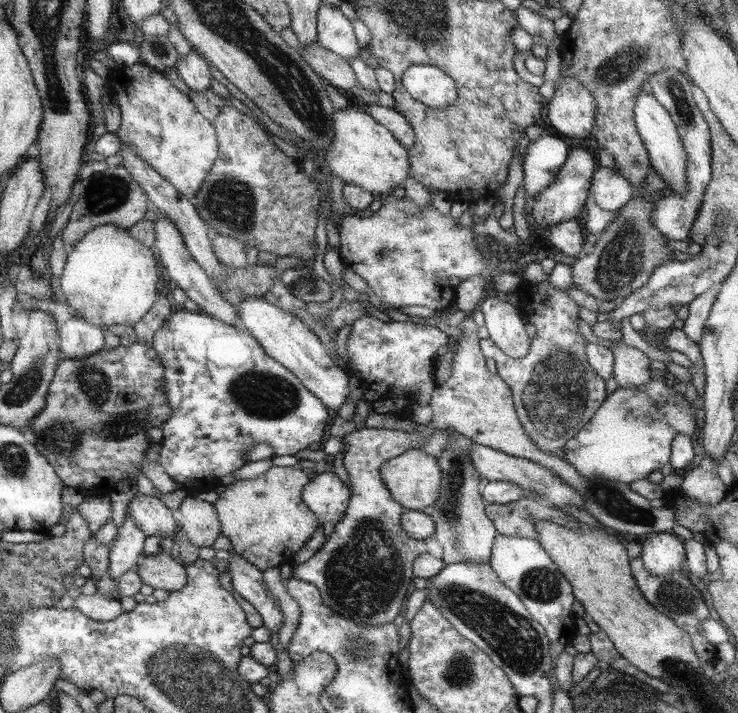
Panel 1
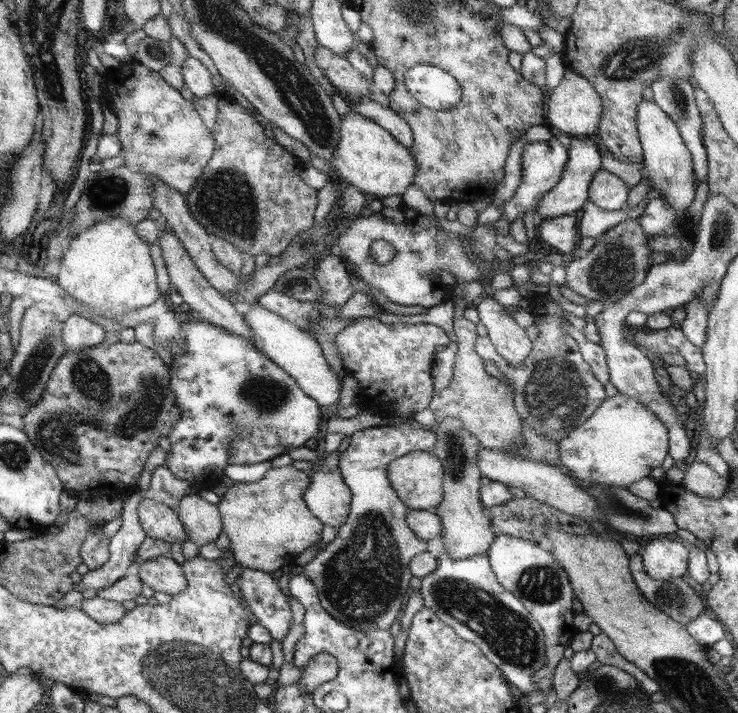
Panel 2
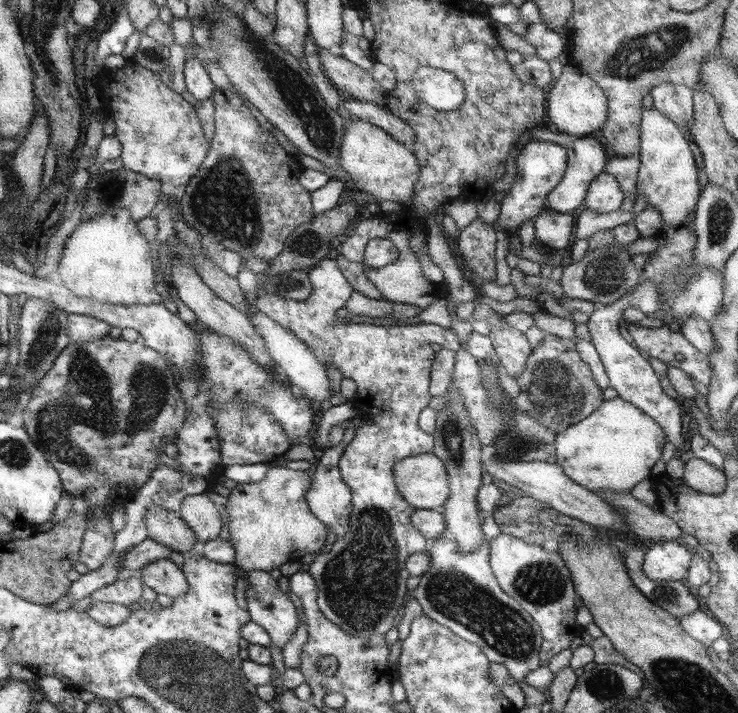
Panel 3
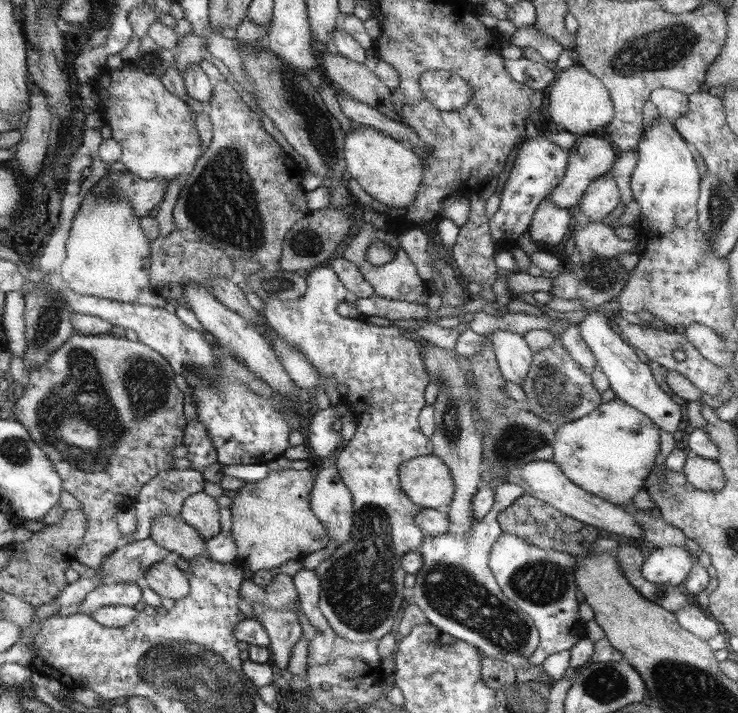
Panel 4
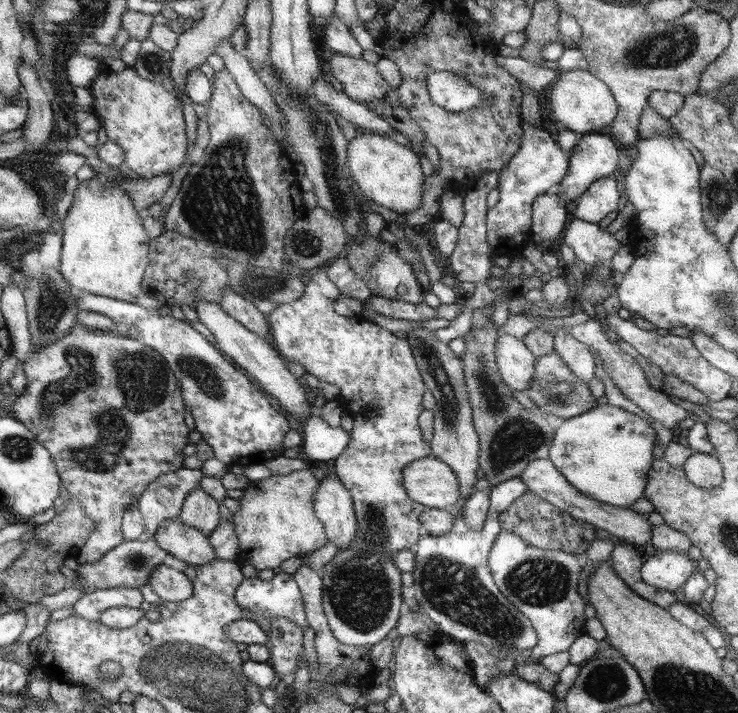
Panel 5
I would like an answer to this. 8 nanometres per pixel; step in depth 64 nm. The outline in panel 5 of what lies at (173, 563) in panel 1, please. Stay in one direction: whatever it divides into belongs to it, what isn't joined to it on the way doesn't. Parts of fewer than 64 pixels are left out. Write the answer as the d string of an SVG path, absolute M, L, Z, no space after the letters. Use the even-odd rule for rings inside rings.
M157 566L147 578L147 584L161 600L175 602L175 604L191 598L193 594L191 580L181 570L171 566Z

